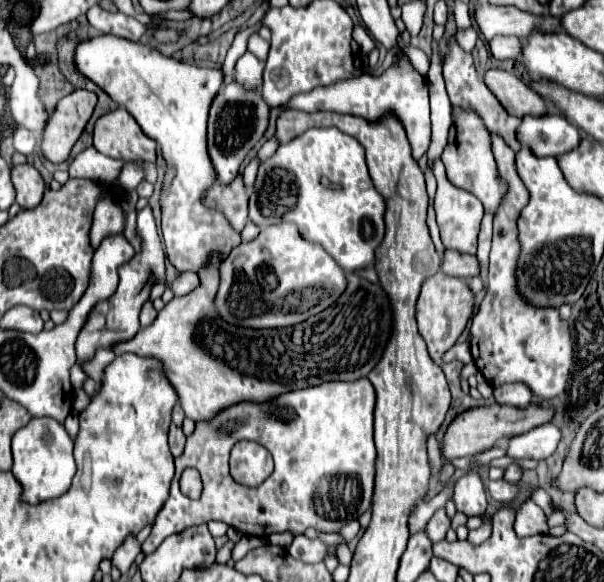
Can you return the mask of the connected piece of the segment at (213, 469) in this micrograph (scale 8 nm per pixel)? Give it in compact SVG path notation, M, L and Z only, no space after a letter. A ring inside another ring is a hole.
M367 378L355 382L325 382L321 386L311 386L301 392L287 392L269 404L235 404L217 418L205 424L197 424L195 432L187 438L185 452L175 458L175 476L171 482L171 492L163 508L159 510L149 538L143 542L143 552L151 554L167 536L179 534L191 526L207 524L209 520L225 522L227 526L239 530L247 536L267 538L271 534L291 532L293 536L303 534L309 526L321 532L337 532L343 524L357 520L363 512L371 508L373 496L373 410L375 410L375 388ZM239 440L255 440L265 446L273 460L273 474L257 488L237 484L229 474L229 450ZM185 468L197 468L203 480L203 492L199 500L185 498L179 490L179 476Z

